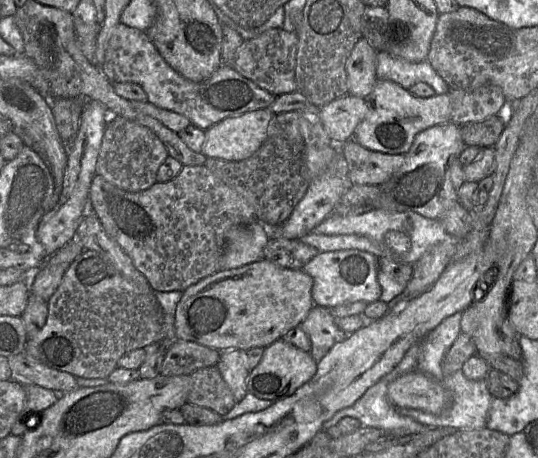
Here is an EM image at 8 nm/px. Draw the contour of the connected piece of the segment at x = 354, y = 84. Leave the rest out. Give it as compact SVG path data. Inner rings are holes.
M363 36L357 41L346 61L348 94L366 99L377 81L377 51Z

